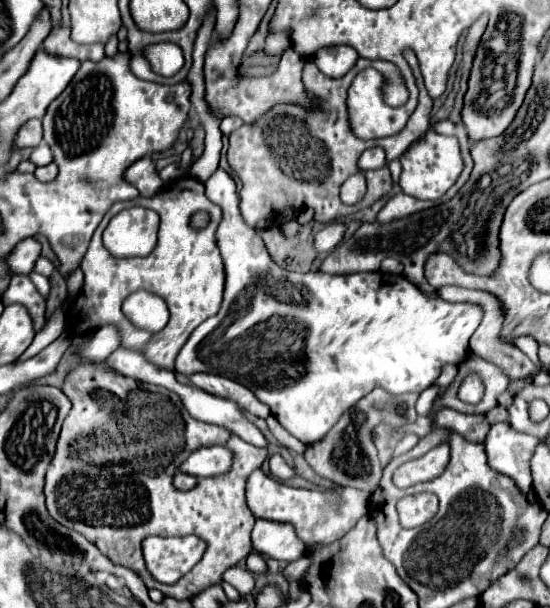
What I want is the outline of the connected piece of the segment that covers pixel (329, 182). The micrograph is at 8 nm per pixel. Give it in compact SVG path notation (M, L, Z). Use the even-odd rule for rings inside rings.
M361 59L341 79L325 77L311 61L305 63L303 69L303 85L305 91L319 101L315 111L301 109L301 105L273 105L265 117L253 121L253 125L243 125L231 133L229 147L229 163L241 179L240 209L244 221L255 227L261 217L277 217L273 211L281 211L285 205L293 205L295 209L313 207L315 221L329 223L333 219L341 219L349 213L369 207L379 197L383 197L391 189L391 173L389 167L367 171L367 193L355 205L345 205L339 199L341 183L357 171L359 155L369 147L383 147L387 151L387 163L401 157L411 143L421 139L429 129L429 111L433 99L429 97L417 59L409 63L419 87L419 105L409 117L407 125L389 137L381 137L375 141L359 139L353 129L349 129L349 111L347 111L347 89L351 87L355 75L361 71Z

